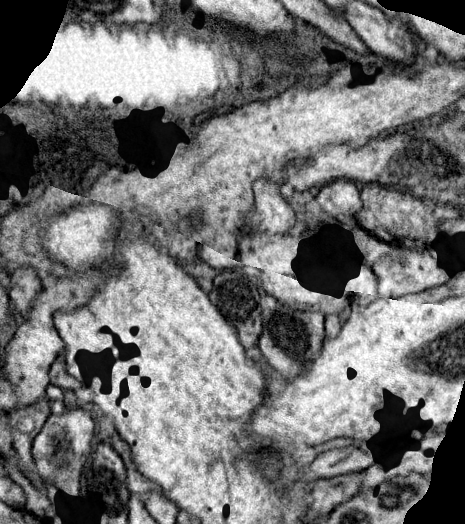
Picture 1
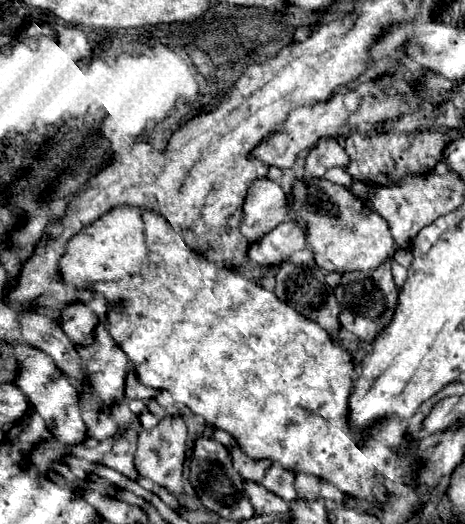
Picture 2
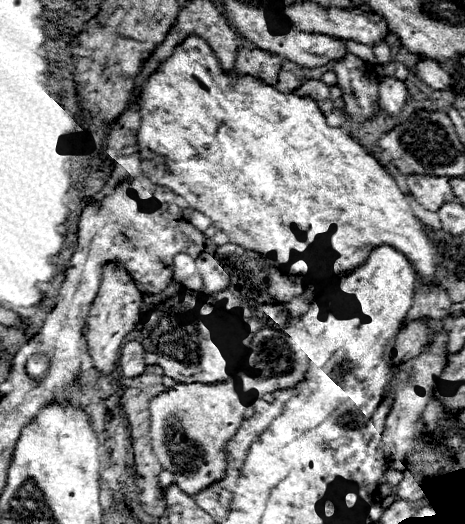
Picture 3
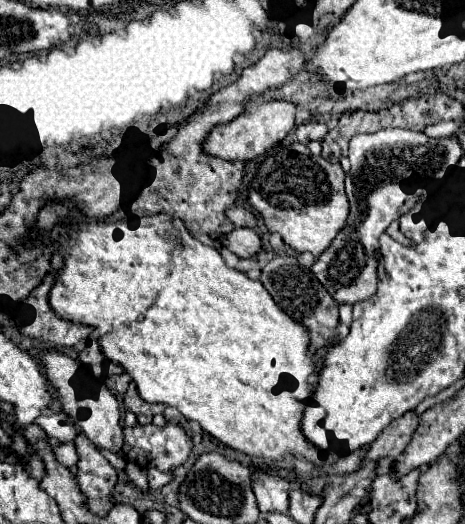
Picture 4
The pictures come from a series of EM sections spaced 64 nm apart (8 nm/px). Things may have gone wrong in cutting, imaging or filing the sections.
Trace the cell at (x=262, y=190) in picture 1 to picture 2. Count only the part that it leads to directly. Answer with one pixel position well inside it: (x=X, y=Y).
(x=266, y=205)

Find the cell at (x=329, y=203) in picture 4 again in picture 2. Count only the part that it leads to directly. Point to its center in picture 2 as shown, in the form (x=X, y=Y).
(x=346, y=236)

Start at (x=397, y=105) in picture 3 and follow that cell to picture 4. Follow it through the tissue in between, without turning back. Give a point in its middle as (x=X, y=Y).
(x=157, y=480)

